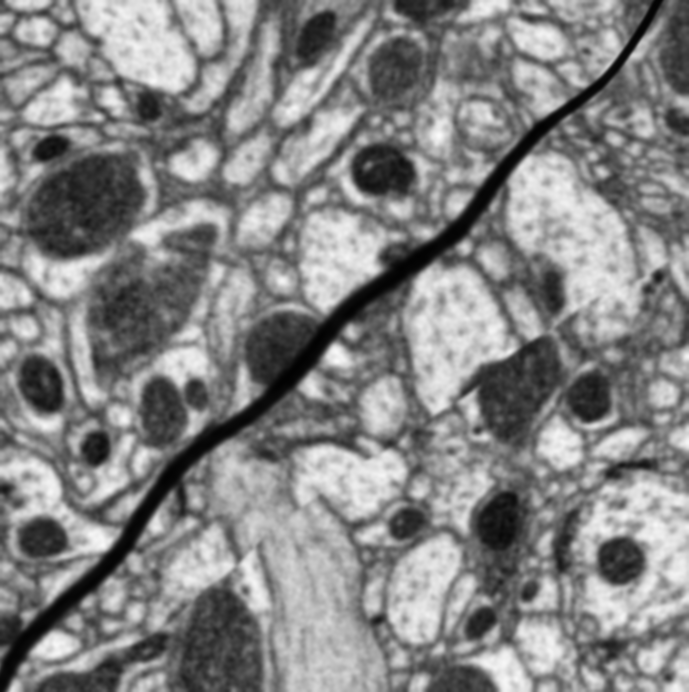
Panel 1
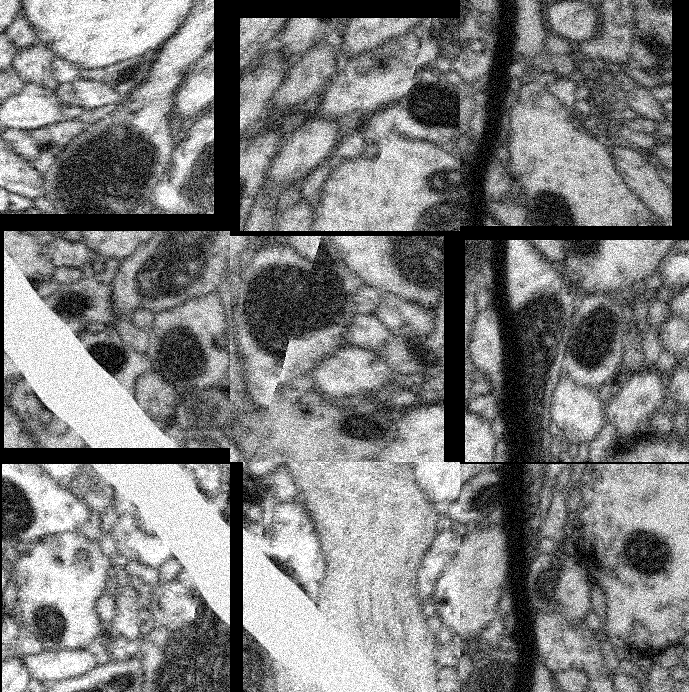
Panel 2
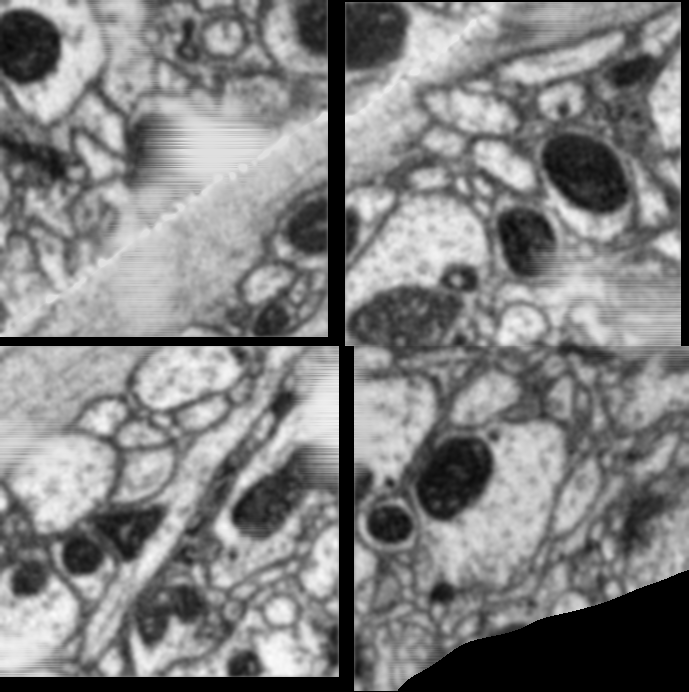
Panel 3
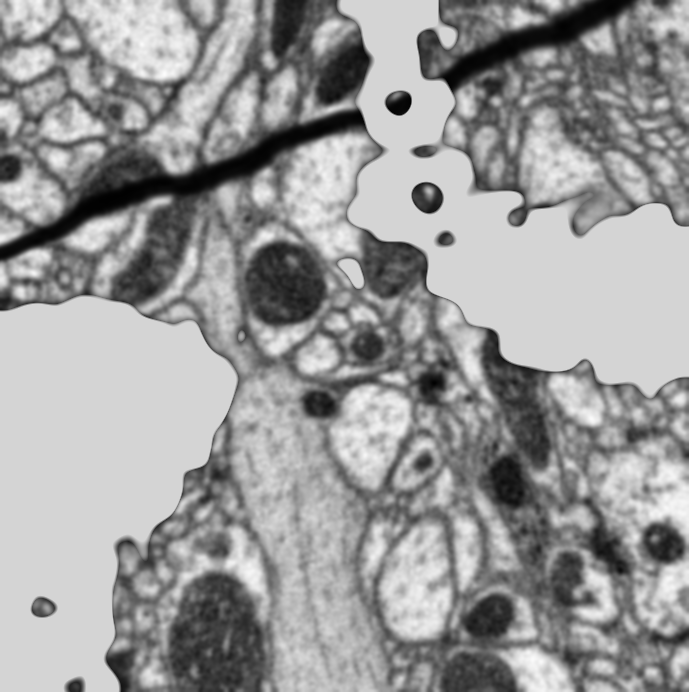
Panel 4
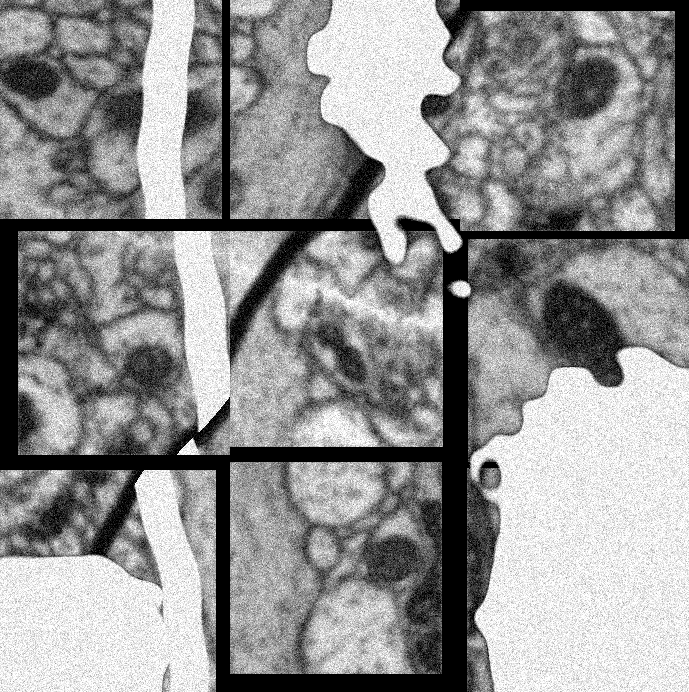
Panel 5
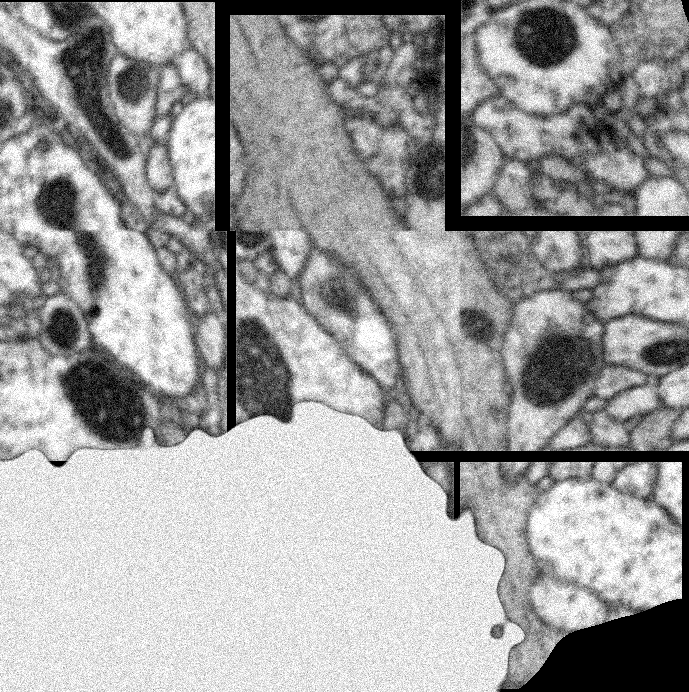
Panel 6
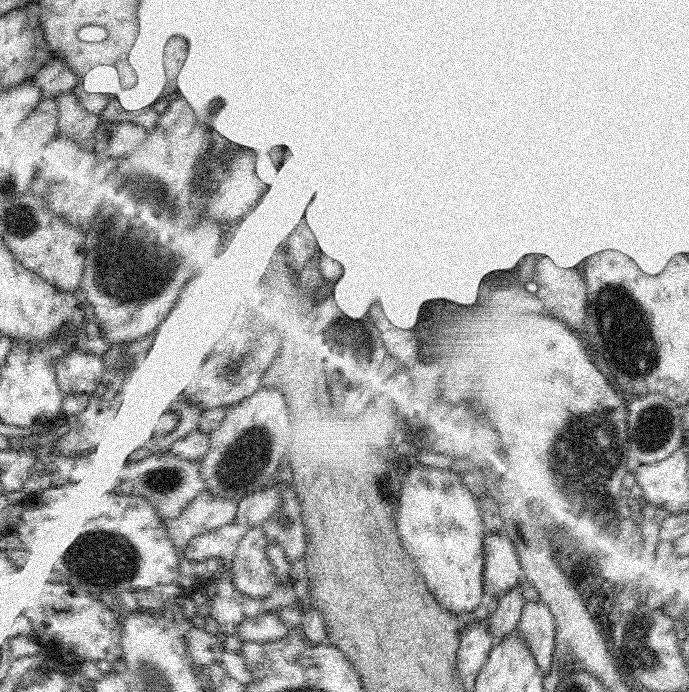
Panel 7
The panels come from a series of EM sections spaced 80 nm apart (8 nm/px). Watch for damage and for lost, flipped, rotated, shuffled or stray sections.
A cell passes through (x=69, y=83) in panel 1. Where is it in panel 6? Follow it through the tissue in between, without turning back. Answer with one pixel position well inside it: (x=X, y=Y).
(x=640, y=400)

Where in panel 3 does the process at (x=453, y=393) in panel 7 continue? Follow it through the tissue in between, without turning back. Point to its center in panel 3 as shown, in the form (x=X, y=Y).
(x=368, y=358)

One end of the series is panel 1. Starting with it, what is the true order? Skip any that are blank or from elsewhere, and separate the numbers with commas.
1, 2, 4, 7, 3, 6, 5

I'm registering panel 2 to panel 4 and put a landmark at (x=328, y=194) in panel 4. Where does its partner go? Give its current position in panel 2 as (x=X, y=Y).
(x=386, y=192)

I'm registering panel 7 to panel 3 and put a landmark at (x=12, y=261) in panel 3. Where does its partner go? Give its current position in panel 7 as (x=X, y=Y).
(x=258, y=660)

